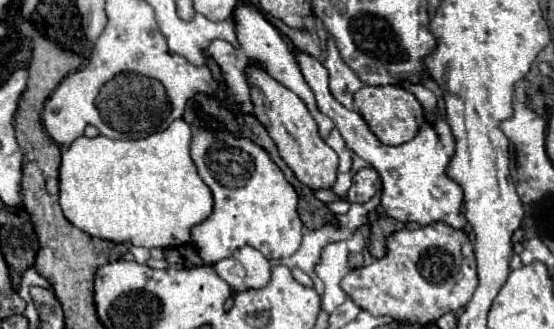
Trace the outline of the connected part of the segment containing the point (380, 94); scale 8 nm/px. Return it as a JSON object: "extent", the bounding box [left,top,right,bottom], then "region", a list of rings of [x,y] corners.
{"extent":[353,86,425,146],"region":[[[363,86],[361,90],[357,90],[357,94],[353,94],[353,98],[371,132],[387,146],[399,146],[413,140],[421,124],[425,122],[423,106],[411,92],[403,90],[401,86]]]}

